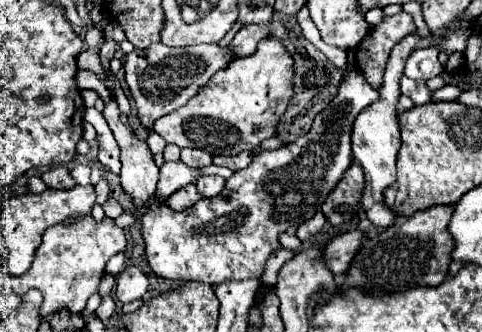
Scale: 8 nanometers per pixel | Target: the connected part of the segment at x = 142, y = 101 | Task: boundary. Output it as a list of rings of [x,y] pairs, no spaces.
[[[150,44],[150,48],[134,50],[124,58],[126,82],[138,108],[138,118],[150,132],[154,122],[176,108],[182,108],[212,76],[230,62],[228,46],[220,44],[198,44],[186,48],[170,48],[164,44]]]

